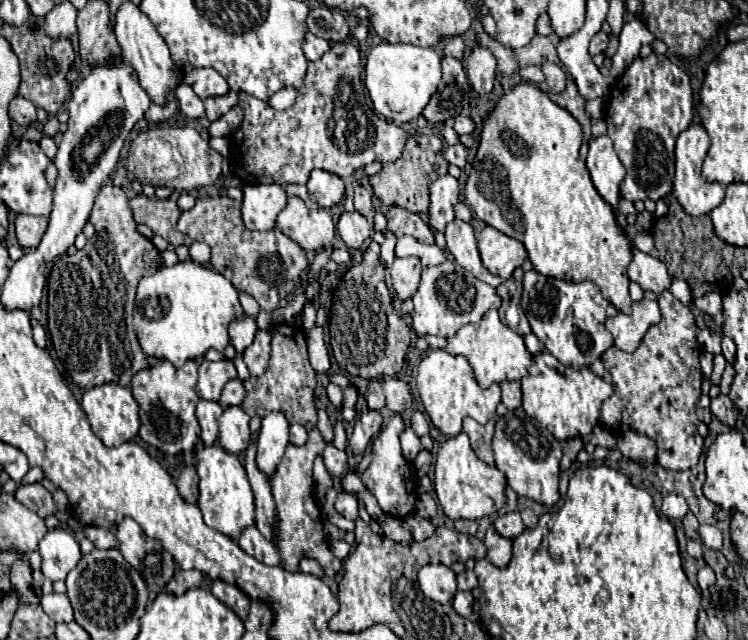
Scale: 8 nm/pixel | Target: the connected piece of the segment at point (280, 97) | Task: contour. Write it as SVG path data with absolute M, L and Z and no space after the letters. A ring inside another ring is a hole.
M281 88L279 92L275 92L275 94L269 98L269 104L271 104L275 110L287 110L287 108L293 106L295 96L297 96L297 90L295 90L295 88Z

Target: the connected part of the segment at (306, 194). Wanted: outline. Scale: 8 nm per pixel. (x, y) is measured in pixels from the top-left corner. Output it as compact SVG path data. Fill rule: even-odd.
M313 170L306 186L300 192L296 192L296 184L285 184L283 188L288 196L298 196L307 204L315 202L319 208L331 208L339 204L345 194L343 180L327 170Z

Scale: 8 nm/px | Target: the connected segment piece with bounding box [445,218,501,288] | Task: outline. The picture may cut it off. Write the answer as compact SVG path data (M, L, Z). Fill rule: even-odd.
M455 218L451 224L447 224L445 238L447 238L447 248L449 248L449 252L453 254L453 258L455 258L455 262L459 266L463 266L477 280L487 282L489 286L495 286L497 288L501 284L501 278L499 276L495 276L495 274L491 274L489 270L483 268L471 224Z

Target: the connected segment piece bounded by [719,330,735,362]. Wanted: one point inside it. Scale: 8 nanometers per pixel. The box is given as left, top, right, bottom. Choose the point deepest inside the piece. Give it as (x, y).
(728, 347)

